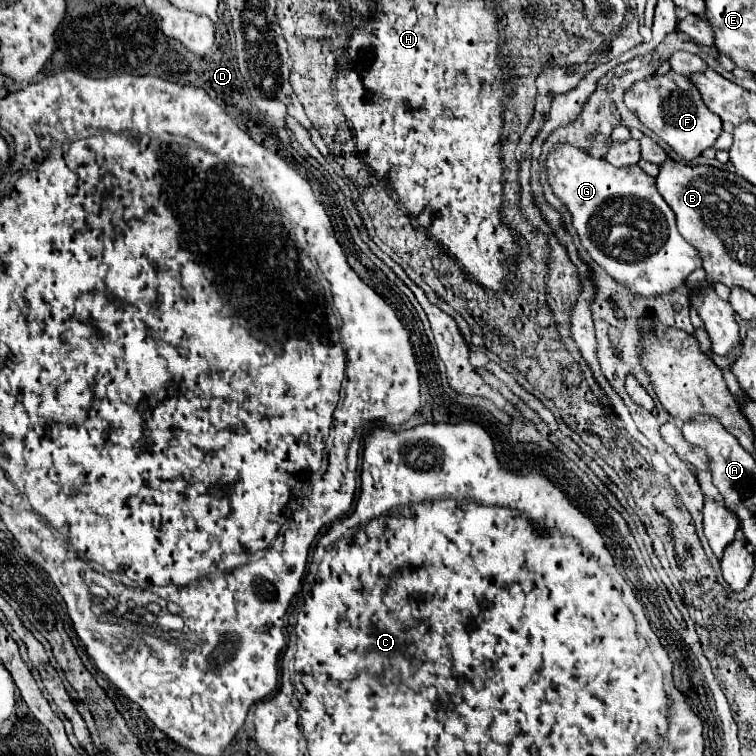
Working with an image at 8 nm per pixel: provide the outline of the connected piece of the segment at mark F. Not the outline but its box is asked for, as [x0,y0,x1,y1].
[623,71,721,161]

